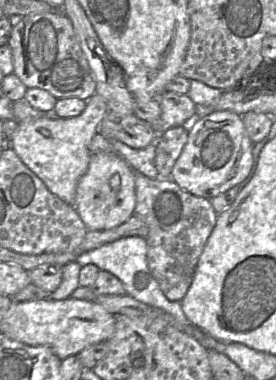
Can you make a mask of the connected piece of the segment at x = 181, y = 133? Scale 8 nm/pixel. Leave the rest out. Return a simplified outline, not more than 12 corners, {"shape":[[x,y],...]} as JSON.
{"shape":[[188,126],[161,135],[155,152],[158,178],[171,179],[187,140]]}

